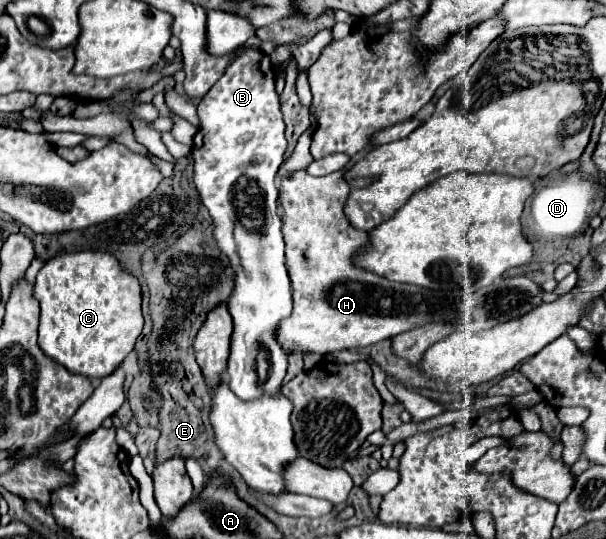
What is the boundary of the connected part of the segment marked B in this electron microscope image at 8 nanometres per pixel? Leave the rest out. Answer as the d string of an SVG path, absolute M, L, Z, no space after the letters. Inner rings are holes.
M243 50L237 60L231 62L223 78L207 92L199 102L201 130L195 134L193 146L193 182L201 192L203 204L207 206L215 222L215 240L223 254L229 256L235 270L235 290L229 302L229 314L233 316L233 336L231 336L231 356L229 356L229 388L241 400L257 400L263 394L277 396L281 392L281 382L287 370L287 354L275 342L275 326L281 318L291 314L291 282L285 268L285 242L281 234L281 218L277 214L275 176L283 164L283 154L287 148L285 122L279 110L279 96L275 92L275 70L269 58L259 58L255 50ZM245 214L263 214L263 224L255 228L247 224Z

